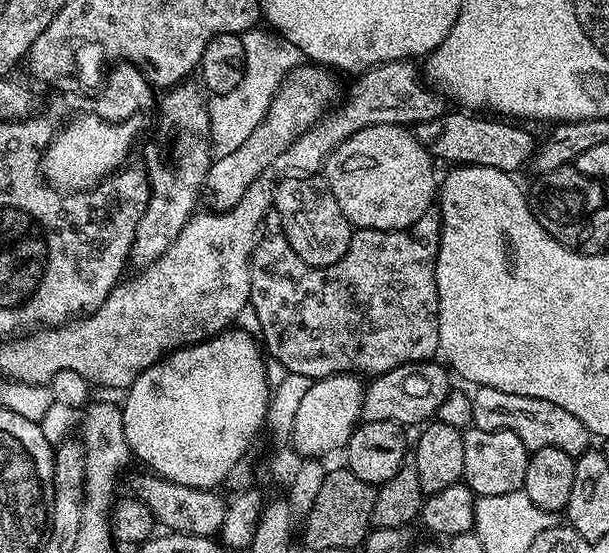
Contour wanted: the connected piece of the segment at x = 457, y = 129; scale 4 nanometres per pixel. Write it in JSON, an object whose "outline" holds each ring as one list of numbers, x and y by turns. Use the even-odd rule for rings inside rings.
{"outline":[[457,112,461,114,443,113,435,120,418,122,412,127,414,136,427,148,427,152,432,154,434,159,441,160,446,158,447,161,453,162,457,166,482,166,483,168,499,168,503,172,516,175,517,170,521,170,525,165,532,163,535,158,535,141,524,130,524,125,514,124,509,120,498,120,493,116,478,116,473,112]]}

